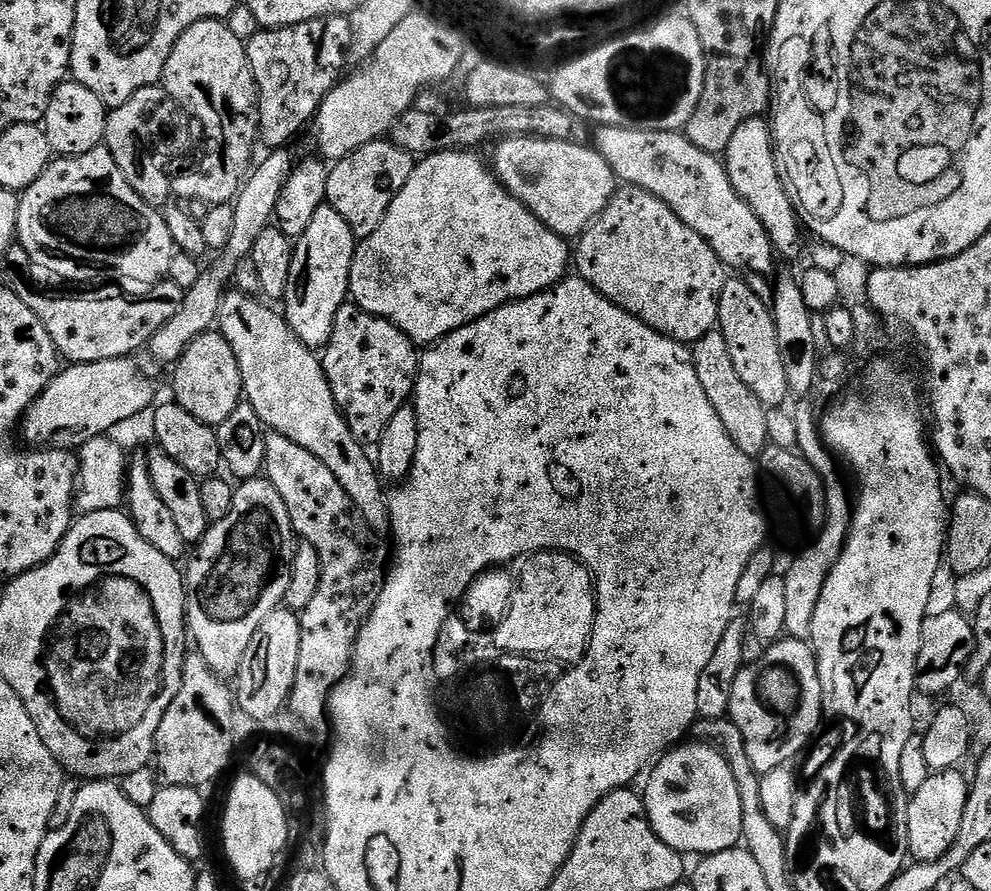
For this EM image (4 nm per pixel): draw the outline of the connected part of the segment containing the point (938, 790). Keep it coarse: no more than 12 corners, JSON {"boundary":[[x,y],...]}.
{"boundary":[[932,772],[908,800],[908,852],[937,860],[962,827],[970,780]]}

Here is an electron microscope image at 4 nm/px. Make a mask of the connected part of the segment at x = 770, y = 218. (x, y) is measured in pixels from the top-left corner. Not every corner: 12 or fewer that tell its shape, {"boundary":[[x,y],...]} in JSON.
{"boundary":[[742,122],[722,159],[781,257],[802,225],[778,174],[771,123]]}

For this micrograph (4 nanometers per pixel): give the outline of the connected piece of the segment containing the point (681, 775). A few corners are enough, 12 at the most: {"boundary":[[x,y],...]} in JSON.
{"boundary":[[708,742],[664,753],[642,788],[666,846],[701,857],[741,843],[742,801]]}

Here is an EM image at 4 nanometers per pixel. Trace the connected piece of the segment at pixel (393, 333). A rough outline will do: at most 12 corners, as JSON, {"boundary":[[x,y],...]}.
{"boundary":[[345,302],[322,349],[334,402],[375,446],[409,403],[421,353]]}

